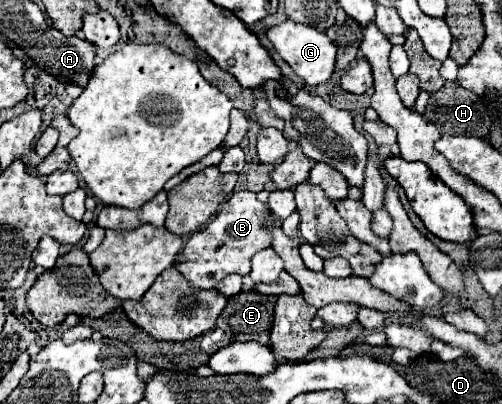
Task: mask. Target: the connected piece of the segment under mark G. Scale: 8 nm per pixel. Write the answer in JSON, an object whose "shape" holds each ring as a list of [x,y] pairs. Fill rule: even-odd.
{"shape":[[[286,20],[278,26],[272,26],[266,36],[270,38],[270,42],[274,44],[276,52],[282,56],[284,62],[288,62],[292,66],[292,70],[308,84],[308,86],[316,86],[316,84],[324,84],[330,74],[334,72],[334,62],[336,62],[336,46],[328,40],[328,36],[324,32],[318,32],[312,26],[306,24],[298,24],[292,20]]]}

